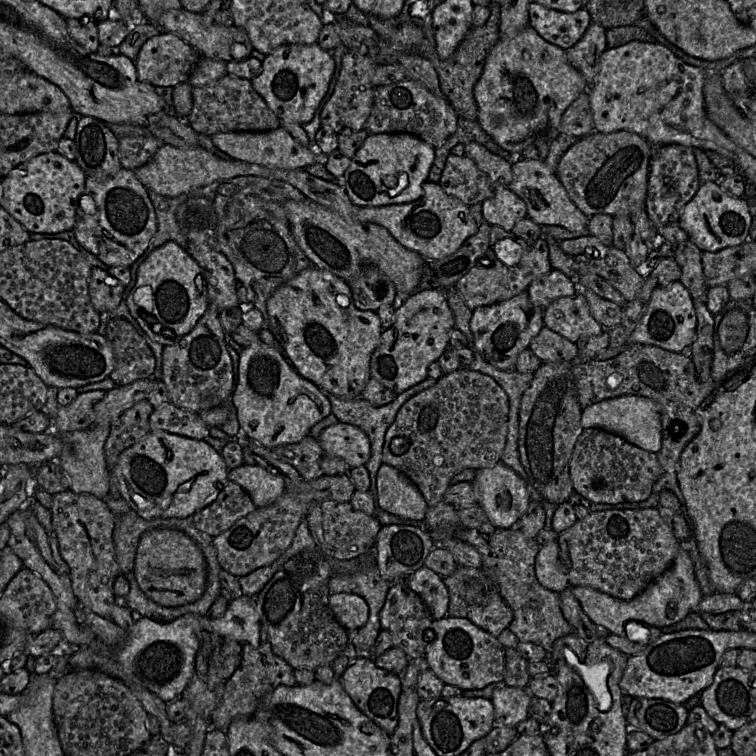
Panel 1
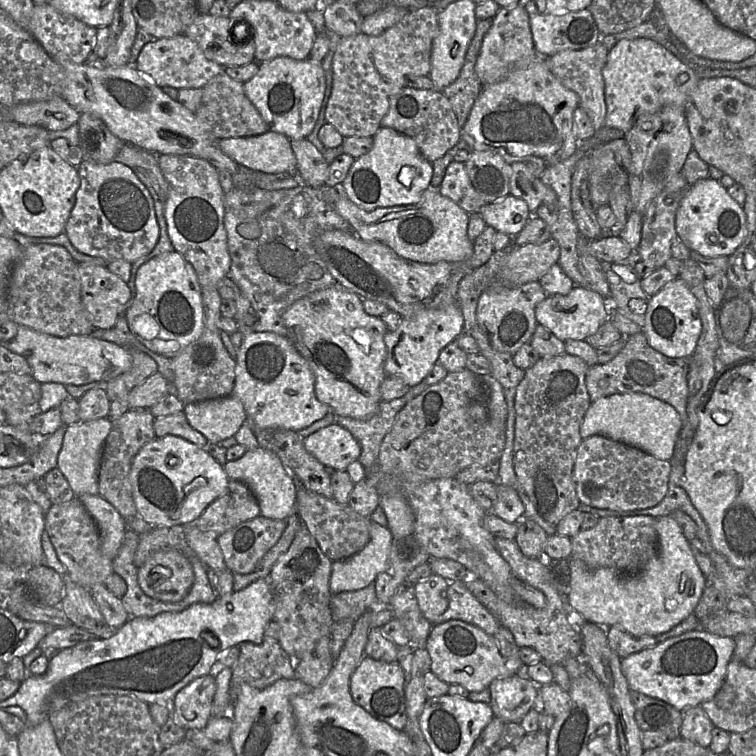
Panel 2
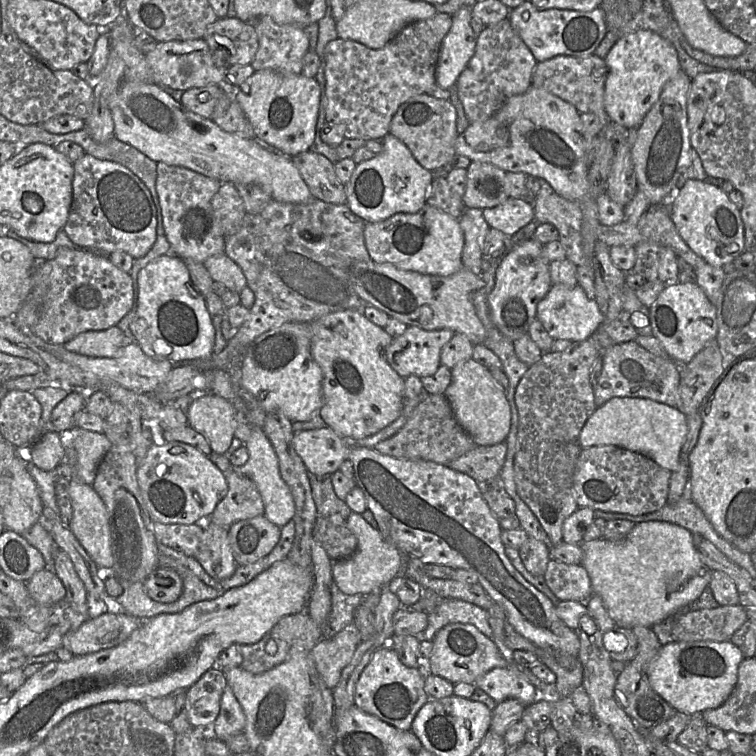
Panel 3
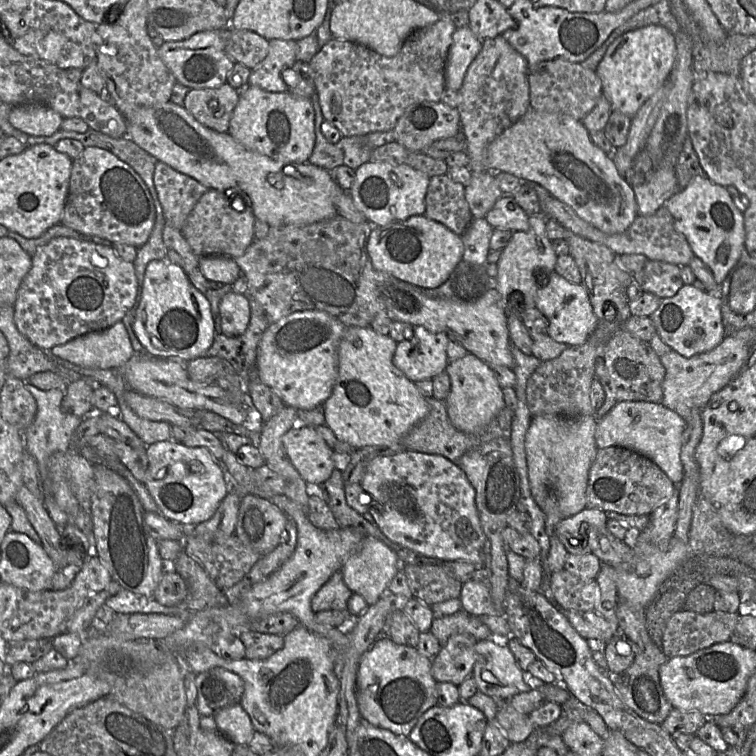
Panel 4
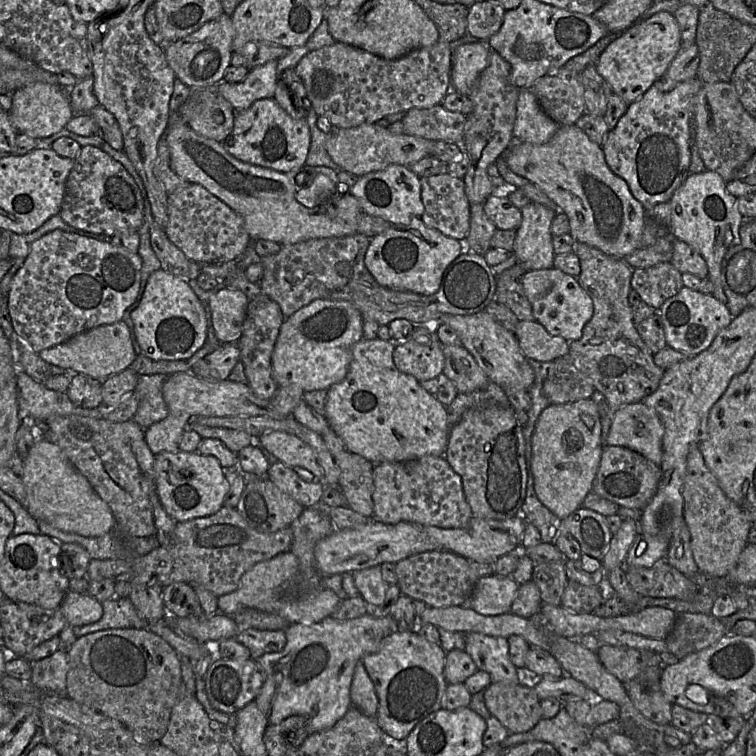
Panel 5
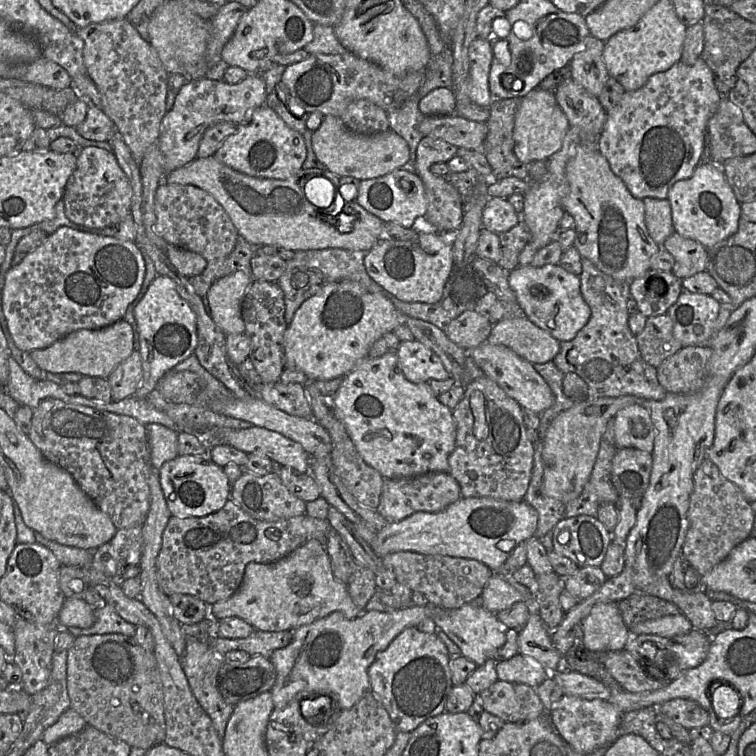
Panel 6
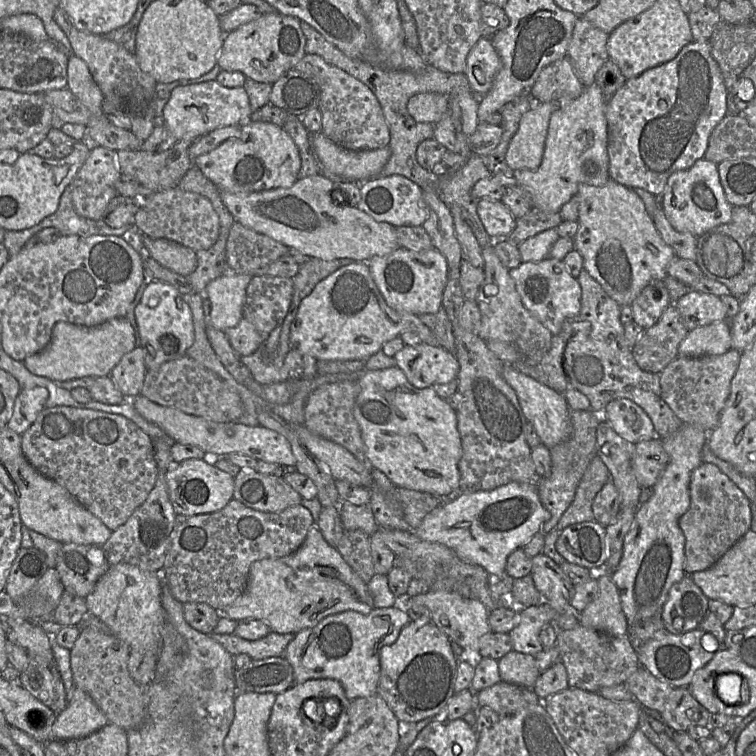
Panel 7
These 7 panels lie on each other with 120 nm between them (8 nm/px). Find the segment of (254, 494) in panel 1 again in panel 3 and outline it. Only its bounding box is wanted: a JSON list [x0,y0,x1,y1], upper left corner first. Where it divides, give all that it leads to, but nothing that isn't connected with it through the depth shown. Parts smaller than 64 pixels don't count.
[232,426,295,527]

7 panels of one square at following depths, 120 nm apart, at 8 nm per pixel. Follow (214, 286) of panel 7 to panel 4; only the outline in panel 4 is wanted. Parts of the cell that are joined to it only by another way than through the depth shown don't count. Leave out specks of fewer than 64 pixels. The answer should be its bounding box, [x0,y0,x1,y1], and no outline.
[219,291,250,337]

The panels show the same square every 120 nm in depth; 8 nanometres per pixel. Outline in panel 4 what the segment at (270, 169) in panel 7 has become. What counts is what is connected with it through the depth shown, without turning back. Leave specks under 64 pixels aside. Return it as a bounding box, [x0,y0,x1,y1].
[229,85,316,162]

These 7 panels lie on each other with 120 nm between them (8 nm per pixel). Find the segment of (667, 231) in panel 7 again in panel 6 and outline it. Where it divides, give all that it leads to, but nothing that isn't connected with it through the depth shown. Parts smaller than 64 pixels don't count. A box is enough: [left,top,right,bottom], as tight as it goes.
[662,232,707,280]

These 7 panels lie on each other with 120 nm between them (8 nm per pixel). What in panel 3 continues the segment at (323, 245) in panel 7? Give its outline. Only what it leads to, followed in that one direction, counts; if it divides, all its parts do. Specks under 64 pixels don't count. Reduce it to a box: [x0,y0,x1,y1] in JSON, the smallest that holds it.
[109,80,314,203]

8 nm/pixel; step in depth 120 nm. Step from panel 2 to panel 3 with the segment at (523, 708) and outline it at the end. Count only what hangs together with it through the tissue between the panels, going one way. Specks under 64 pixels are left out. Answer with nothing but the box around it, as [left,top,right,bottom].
[475,664,541,706]

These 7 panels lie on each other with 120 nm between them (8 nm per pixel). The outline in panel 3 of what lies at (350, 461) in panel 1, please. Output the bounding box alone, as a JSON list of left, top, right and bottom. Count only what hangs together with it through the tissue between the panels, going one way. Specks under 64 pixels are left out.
[293,427,351,477]

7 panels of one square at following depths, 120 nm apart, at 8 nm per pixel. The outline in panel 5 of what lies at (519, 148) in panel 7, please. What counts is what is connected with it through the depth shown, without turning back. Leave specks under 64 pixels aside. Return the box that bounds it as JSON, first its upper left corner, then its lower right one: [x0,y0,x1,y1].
[514,90,560,145]

